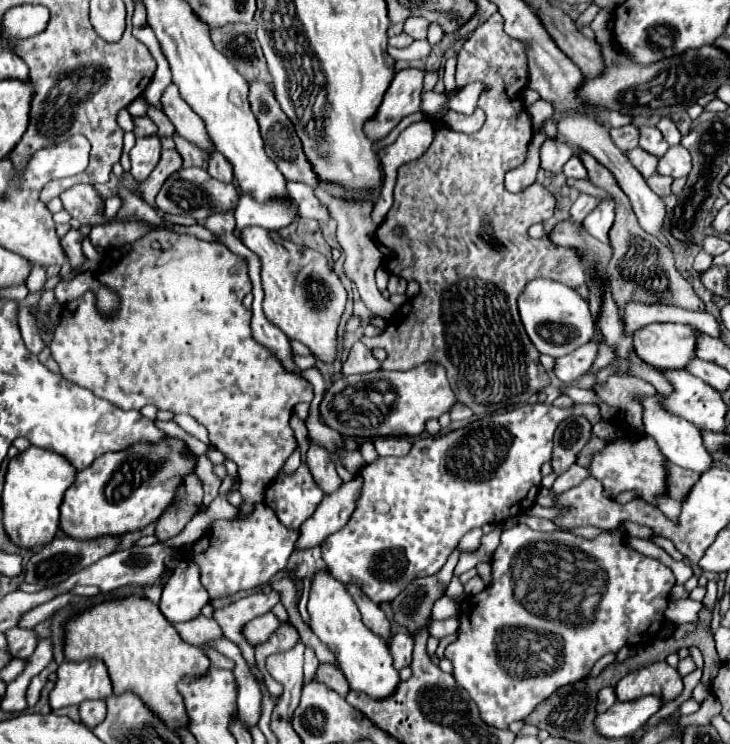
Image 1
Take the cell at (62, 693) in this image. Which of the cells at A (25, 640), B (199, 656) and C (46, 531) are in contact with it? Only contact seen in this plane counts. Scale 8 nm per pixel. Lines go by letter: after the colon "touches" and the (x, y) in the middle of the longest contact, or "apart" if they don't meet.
A: apart
B: touches (102, 663)
C: apart

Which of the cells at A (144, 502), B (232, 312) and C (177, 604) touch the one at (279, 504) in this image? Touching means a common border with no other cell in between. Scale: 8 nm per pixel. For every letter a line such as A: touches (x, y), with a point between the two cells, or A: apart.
A: apart
B: touches (268, 484)
C: apart

